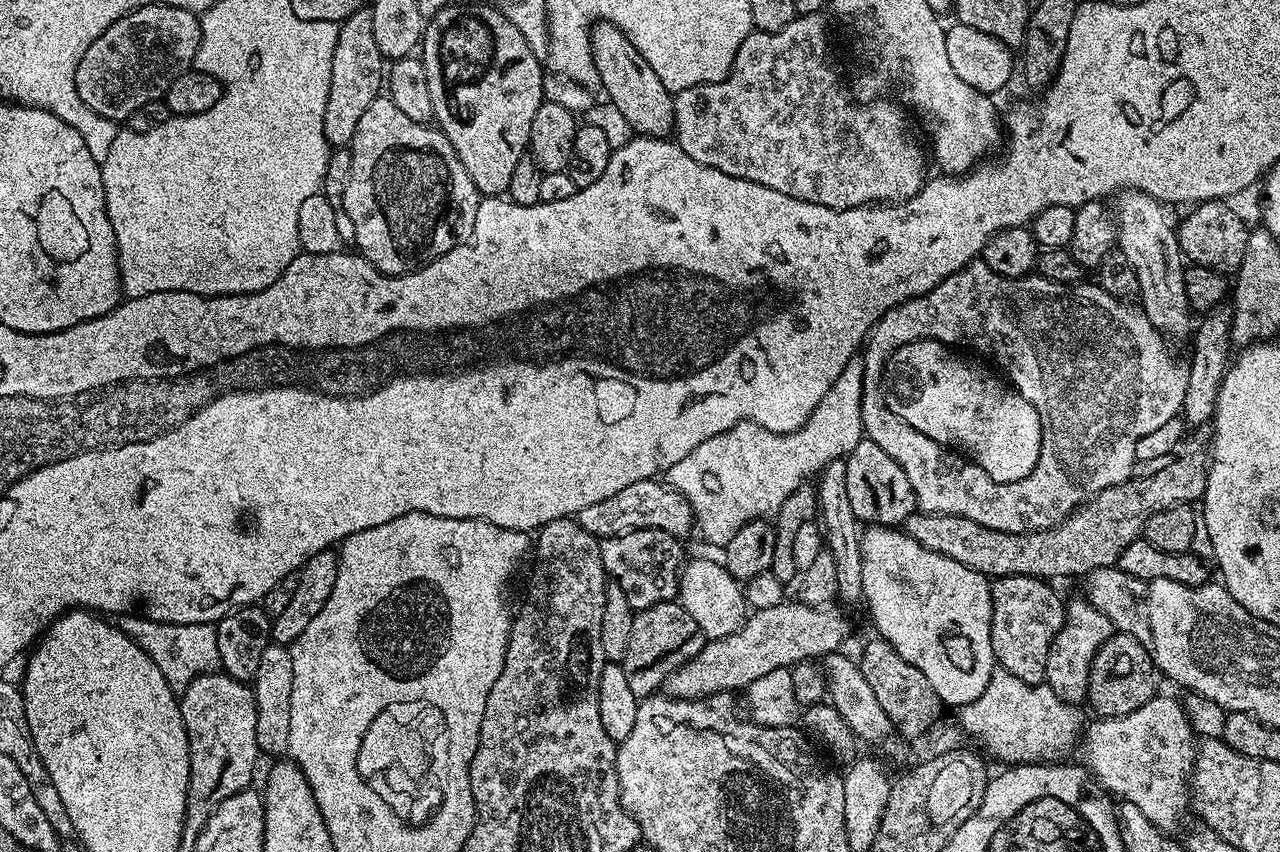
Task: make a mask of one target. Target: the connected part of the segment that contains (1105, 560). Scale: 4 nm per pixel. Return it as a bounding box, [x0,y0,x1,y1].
[902,452,1208,582]

